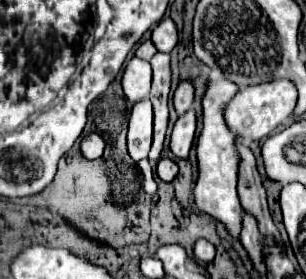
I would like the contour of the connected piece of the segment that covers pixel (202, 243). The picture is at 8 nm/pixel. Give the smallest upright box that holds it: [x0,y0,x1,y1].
[194,239,216,261]

